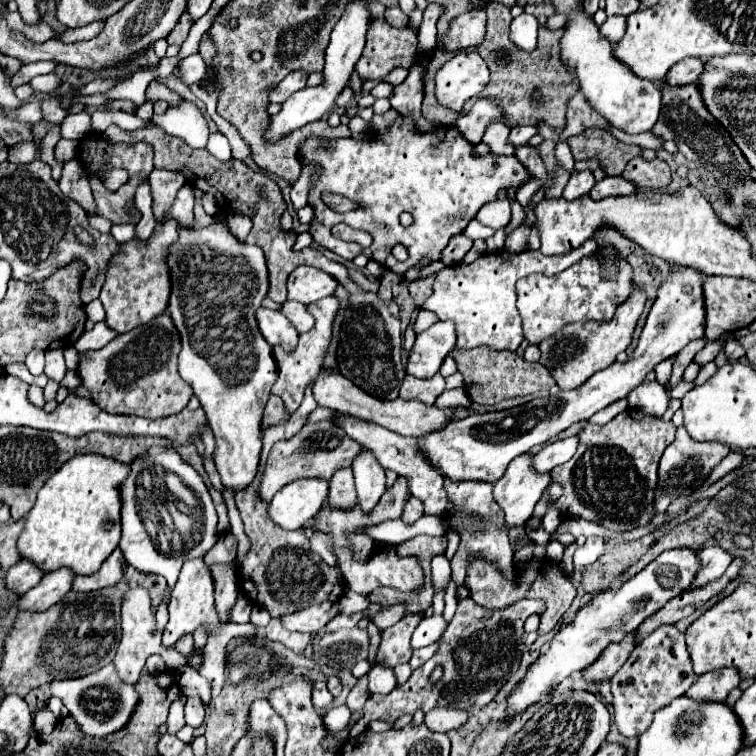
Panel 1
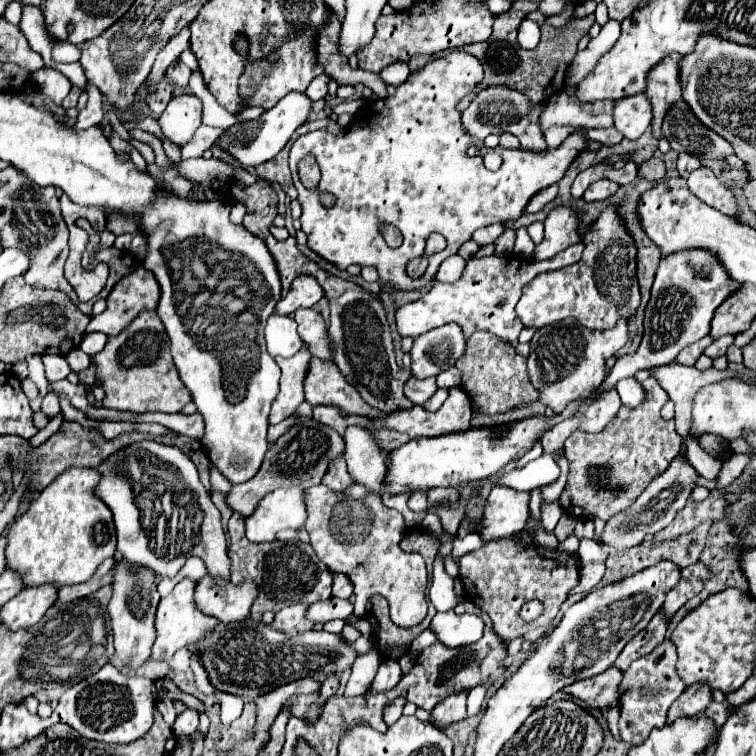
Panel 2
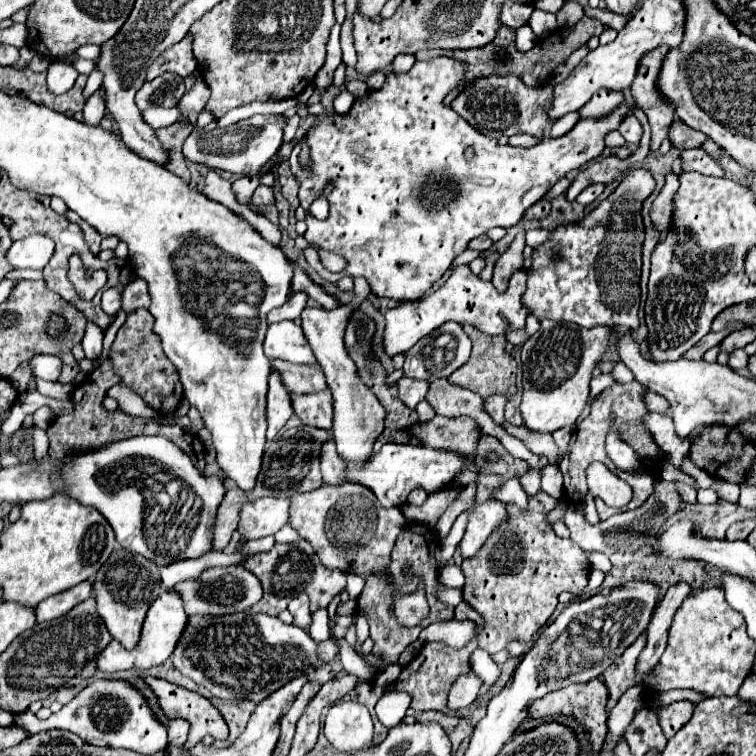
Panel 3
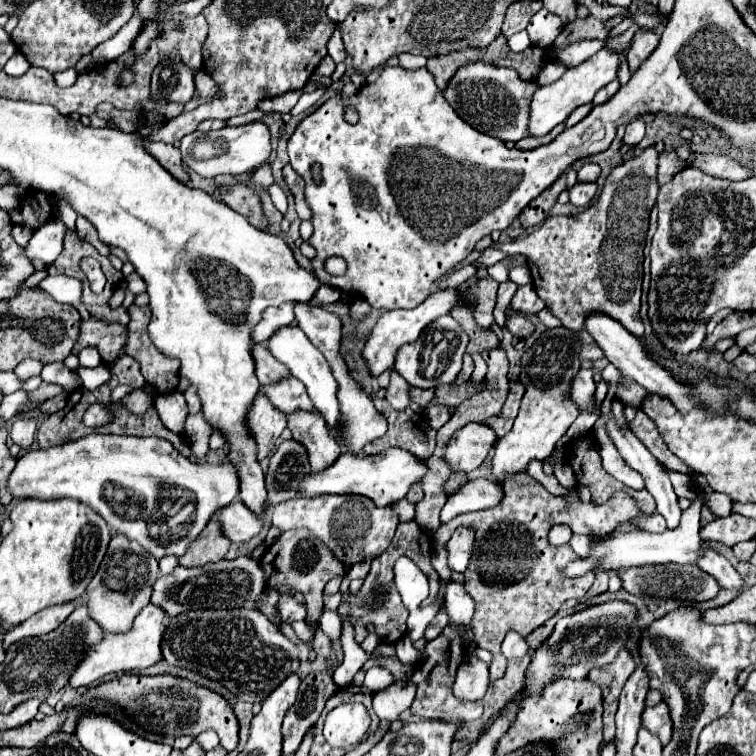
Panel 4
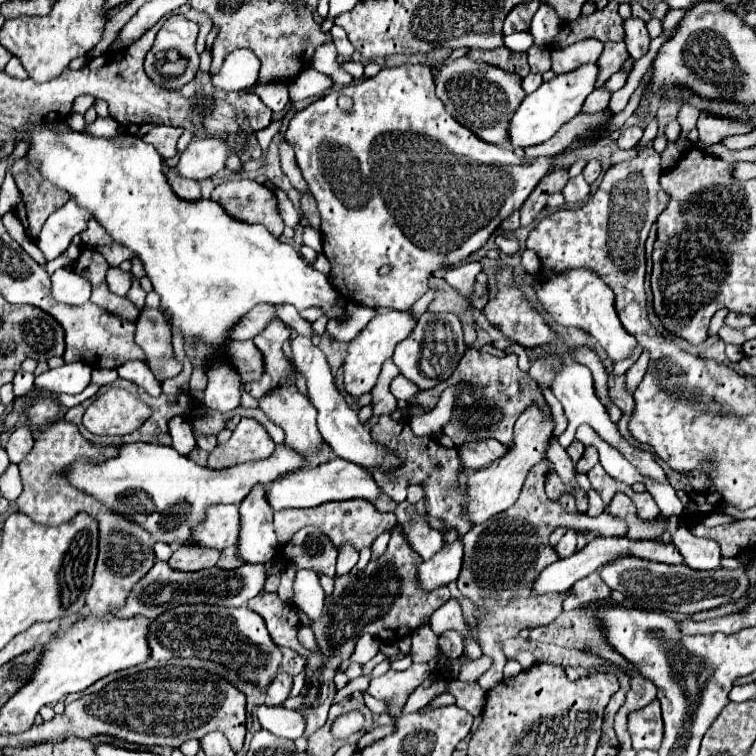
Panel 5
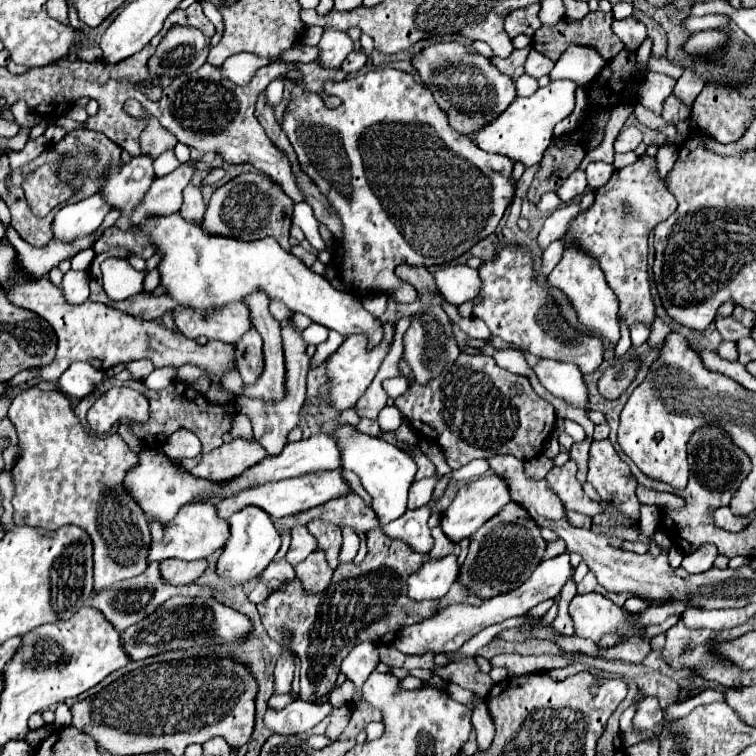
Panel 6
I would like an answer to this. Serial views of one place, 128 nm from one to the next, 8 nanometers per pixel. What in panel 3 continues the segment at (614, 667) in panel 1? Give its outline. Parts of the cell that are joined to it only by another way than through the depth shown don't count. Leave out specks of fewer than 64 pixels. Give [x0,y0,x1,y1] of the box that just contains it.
[530,678,608,754]

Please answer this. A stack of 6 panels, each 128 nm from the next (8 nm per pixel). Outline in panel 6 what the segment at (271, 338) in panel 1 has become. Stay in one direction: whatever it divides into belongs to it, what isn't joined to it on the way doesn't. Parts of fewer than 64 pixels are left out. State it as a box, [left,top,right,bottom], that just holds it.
[302,324,416,524]

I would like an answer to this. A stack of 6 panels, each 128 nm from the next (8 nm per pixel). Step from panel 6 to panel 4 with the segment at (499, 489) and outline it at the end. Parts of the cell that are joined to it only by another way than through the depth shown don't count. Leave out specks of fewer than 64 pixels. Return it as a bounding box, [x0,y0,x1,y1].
[492,326,582,484]

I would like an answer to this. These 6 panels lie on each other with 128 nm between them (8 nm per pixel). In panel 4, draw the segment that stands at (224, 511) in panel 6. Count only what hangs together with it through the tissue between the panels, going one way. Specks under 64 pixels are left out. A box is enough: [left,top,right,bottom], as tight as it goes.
[300,448,428,506]

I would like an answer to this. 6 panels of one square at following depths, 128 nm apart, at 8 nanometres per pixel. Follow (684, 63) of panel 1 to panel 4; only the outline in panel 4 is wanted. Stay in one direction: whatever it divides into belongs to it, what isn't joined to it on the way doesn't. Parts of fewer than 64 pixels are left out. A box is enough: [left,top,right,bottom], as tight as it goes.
[492,30,660,338]

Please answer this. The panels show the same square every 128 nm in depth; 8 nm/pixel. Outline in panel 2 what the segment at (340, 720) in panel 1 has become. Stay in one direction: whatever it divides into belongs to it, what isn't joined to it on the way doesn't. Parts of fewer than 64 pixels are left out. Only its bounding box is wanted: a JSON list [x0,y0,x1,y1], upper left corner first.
[344,650,380,698]

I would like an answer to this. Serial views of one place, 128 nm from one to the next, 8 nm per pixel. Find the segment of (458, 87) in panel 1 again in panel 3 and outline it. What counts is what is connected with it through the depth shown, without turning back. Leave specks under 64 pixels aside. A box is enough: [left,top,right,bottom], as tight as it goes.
[290,56,630,302]

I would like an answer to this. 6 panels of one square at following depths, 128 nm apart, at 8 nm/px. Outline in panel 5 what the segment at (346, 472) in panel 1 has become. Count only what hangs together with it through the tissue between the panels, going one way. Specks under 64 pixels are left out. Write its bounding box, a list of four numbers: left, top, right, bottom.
[260,384,332,466]

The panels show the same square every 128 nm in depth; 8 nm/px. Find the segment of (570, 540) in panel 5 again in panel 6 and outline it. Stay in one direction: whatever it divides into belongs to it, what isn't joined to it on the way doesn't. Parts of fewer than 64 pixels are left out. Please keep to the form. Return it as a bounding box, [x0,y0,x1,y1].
[544,538,568,560]

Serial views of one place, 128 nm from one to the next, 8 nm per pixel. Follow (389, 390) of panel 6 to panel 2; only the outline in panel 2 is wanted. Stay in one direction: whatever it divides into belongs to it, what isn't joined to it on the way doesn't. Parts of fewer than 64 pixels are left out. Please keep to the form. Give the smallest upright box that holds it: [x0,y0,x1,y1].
[438,366,462,388]

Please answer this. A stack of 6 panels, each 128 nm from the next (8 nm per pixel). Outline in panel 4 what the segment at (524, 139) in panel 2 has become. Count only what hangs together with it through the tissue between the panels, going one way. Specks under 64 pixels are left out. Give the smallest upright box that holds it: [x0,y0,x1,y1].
[444,62,536,142]

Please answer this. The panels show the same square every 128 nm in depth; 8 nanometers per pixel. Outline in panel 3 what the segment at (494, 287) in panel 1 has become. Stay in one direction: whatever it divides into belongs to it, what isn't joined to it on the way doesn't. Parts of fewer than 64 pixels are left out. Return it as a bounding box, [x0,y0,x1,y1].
[384,264,528,356]

